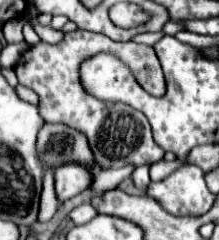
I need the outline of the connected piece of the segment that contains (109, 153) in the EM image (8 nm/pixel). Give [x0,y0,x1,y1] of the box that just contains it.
[16,30,166,168]

